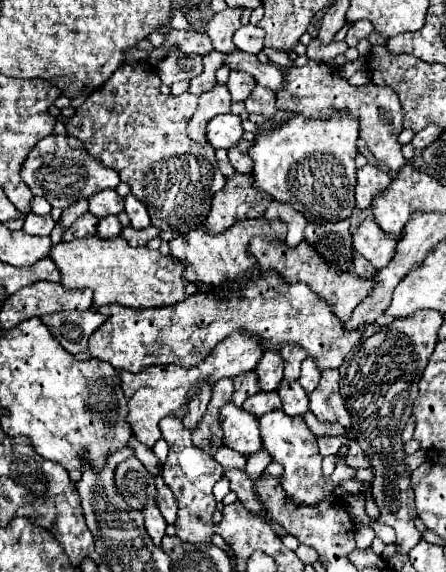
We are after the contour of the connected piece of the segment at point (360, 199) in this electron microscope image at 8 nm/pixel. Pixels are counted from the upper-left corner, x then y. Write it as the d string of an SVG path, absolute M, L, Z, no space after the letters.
M365 164L357 170L357 186L355 186L355 200L357 208L369 208L371 200L377 192L385 190L391 184L391 176L377 170L371 164Z

